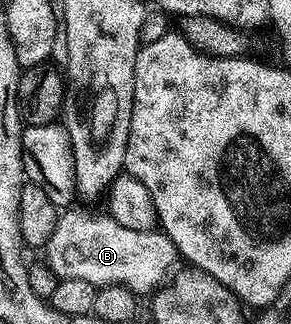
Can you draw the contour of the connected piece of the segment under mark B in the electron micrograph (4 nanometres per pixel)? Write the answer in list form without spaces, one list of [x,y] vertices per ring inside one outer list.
[[[67,208],[60,213],[57,228],[53,228],[53,236],[49,236],[45,247],[45,261],[59,279],[87,280],[97,288],[123,286],[126,290],[134,290],[139,296],[150,295],[163,285],[163,270],[170,271],[176,265],[174,262],[177,262],[177,247],[167,239],[166,234],[158,229],[133,232],[133,228],[121,228],[121,224],[117,224],[117,220],[110,216],[91,218],[87,211],[75,209]]]

